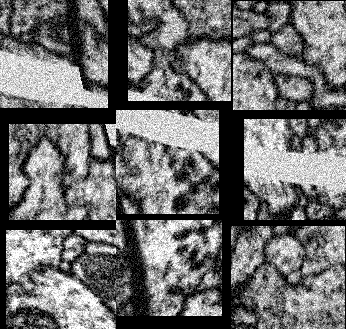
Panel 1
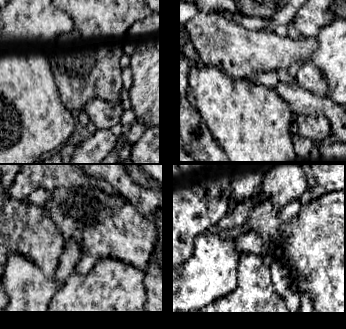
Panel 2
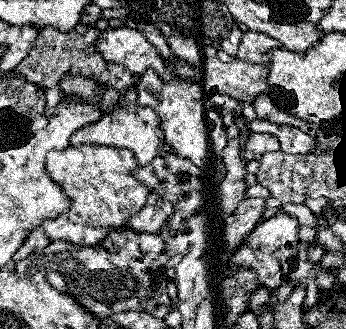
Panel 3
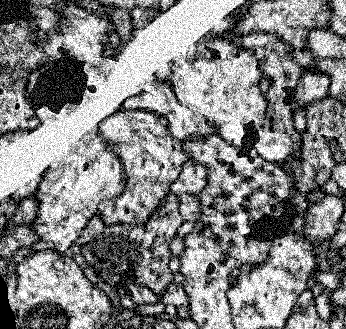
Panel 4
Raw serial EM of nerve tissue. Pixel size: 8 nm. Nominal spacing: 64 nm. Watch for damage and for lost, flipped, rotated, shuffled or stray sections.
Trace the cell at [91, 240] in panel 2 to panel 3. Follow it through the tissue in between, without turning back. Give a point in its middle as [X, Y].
[127, 127]

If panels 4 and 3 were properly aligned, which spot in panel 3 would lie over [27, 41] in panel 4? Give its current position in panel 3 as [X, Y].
[35, 97]

